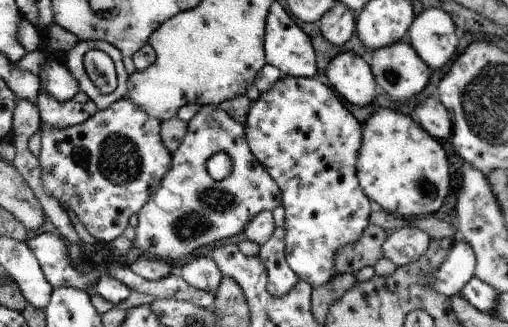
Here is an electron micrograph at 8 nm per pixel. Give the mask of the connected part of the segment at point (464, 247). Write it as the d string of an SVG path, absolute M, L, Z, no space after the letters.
M458 235L448 256L436 268L434 282L430 282L428 288L448 297L459 295L475 276L475 268L476 256L472 246Z

